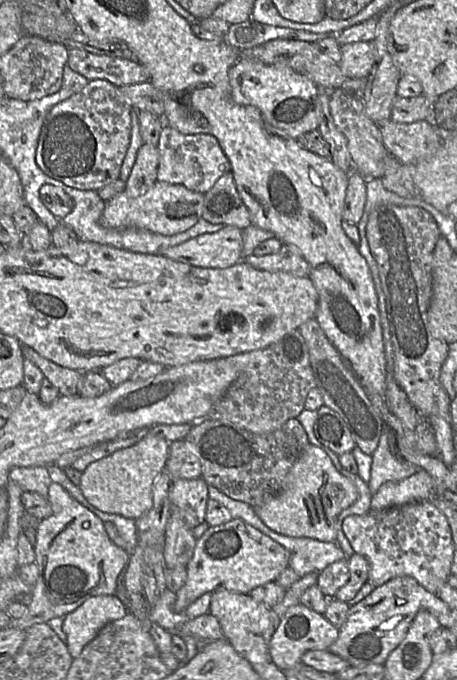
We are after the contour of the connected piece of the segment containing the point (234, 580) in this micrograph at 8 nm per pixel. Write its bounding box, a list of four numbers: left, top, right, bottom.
[174,518,290,612]

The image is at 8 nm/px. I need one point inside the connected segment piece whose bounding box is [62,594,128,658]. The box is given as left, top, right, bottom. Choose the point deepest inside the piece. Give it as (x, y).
(80, 626)

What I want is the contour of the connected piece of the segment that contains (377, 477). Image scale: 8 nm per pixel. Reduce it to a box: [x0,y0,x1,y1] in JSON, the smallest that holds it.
[368,424,422,495]

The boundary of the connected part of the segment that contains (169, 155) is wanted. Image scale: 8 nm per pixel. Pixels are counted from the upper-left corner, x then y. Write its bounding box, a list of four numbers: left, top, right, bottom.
[157,126,231,192]

